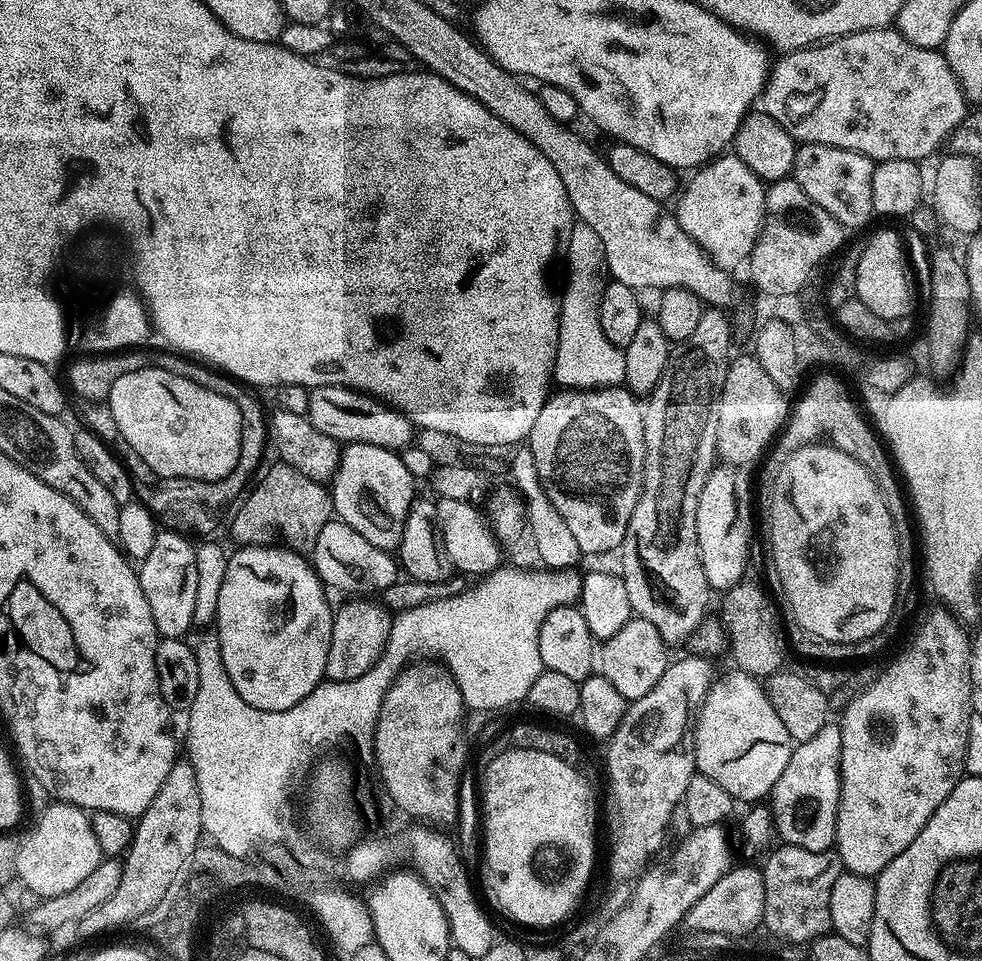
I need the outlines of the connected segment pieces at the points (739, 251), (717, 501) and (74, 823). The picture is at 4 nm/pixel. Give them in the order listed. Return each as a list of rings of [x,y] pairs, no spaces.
[[[724,154],[719,158],[695,169],[691,173],[688,185],[683,185],[679,193],[678,201],[680,205],[674,208],[676,221],[690,234],[690,238],[707,256],[712,257],[712,261],[719,268],[733,270],[745,263],[748,257],[752,255],[756,239],[760,233],[760,228],[764,225],[764,194],[766,191],[765,181],[746,166],[740,157],[735,154]]]
[[[717,466],[706,478],[702,494],[698,494],[698,550],[702,570],[706,570],[709,589],[727,590],[745,579],[744,567],[748,564],[748,543],[752,540],[754,504],[750,499],[750,484],[735,476],[728,466]]]
[[[52,802],[36,822],[36,829],[19,841],[15,875],[41,898],[65,894],[85,881],[102,861],[89,813],[73,804]]]

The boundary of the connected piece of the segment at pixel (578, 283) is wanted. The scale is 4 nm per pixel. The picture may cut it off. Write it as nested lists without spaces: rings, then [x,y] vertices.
[[[579,222],[573,223],[568,235],[567,252],[568,273],[564,276],[564,293],[561,291],[558,296],[560,329],[558,330],[556,361],[552,367],[555,383],[564,390],[611,388],[623,385],[624,353],[606,338],[606,334],[602,334],[600,325],[598,285],[606,276],[602,238],[598,238],[598,234],[590,230],[590,226]]]

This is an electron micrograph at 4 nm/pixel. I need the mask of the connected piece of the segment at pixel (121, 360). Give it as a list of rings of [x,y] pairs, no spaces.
[[[121,350],[111,354],[85,355],[85,360],[76,360],[69,366],[68,380],[66,376],[67,387],[71,391],[73,388],[81,396],[81,401],[96,400],[104,402],[108,399],[110,386],[122,374],[142,370],[143,368],[157,368],[158,370],[170,370],[170,374],[178,374],[182,378],[190,378],[194,382],[198,382],[198,386],[206,386],[206,390],[214,390],[214,394],[222,394],[226,398],[230,398],[230,402],[234,402],[234,406],[238,406],[239,411],[242,411],[248,405],[250,399],[254,397],[253,393],[243,383],[237,382],[233,377],[219,370],[213,370],[195,359],[185,358],[172,350],[163,350],[164,352],[144,351],[148,350]]]

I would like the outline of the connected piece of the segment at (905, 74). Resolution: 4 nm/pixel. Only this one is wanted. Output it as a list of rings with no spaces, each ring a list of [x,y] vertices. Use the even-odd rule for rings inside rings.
[[[895,27],[875,28],[874,30],[862,30],[849,36],[838,36],[834,40],[812,45],[810,48],[799,48],[797,52],[785,52],[780,61],[771,65],[768,80],[764,83],[762,93],[762,110],[778,122],[791,134],[793,140],[800,144],[825,144],[826,146],[838,146],[842,150],[854,150],[858,154],[866,154],[874,161],[882,160],[914,160],[924,162],[924,159],[947,141],[948,135],[962,122],[966,115],[966,101],[964,92],[960,88],[958,78],[954,78],[954,70],[946,62],[943,51],[935,48],[923,48],[914,46]]]

